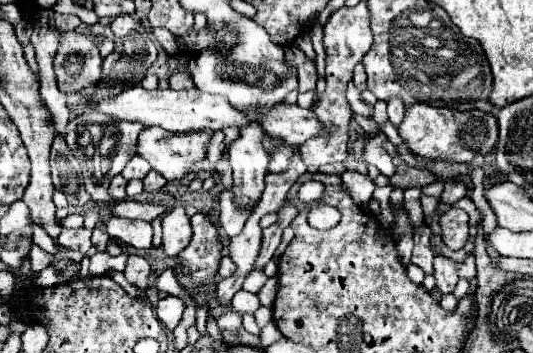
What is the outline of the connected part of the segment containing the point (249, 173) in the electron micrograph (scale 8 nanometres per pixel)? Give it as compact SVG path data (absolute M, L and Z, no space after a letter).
M259 126L241 128L241 136L229 144L231 170L233 170L233 202L237 208L253 212L265 188L269 154L263 146L263 130Z

